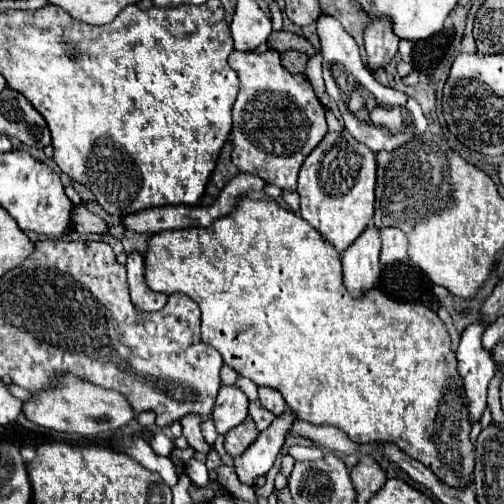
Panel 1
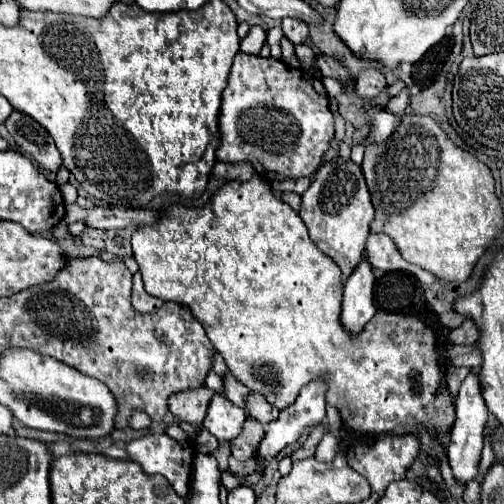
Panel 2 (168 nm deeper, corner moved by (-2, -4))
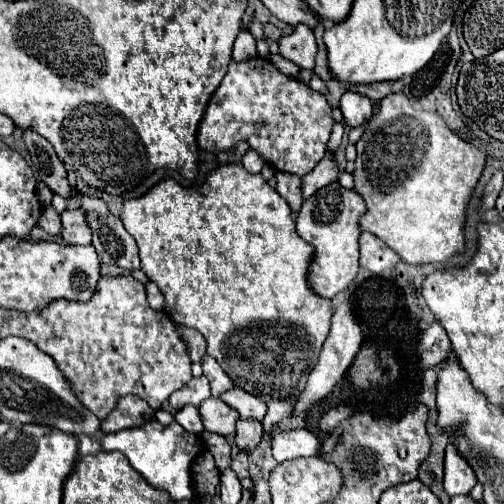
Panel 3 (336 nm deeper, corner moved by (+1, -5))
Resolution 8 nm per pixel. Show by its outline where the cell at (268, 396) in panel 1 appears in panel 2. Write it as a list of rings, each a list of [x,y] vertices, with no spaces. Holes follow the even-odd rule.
[[[250,393],[248,395],[246,411],[248,411],[250,417],[254,417],[256,421],[260,421],[262,425],[274,421],[278,417],[278,413],[280,413],[276,407],[272,407],[270,403],[266,403],[264,395],[260,395],[260,393]]]

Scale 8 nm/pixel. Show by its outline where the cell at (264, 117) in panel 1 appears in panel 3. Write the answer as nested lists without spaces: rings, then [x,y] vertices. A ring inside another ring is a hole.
[[[257,56],[229,64],[227,76],[207,104],[197,144],[209,152],[221,152],[245,140],[273,168],[305,176],[325,156],[331,128],[331,108],[321,92],[281,74],[269,60]]]

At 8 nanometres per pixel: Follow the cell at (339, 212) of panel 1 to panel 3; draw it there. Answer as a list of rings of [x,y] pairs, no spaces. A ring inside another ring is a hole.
[[[337,182],[321,188],[307,198],[297,216],[297,234],[315,248],[309,268],[309,286],[321,298],[333,298],[349,288],[359,270],[359,218],[365,212],[365,202],[355,190],[345,190]]]

